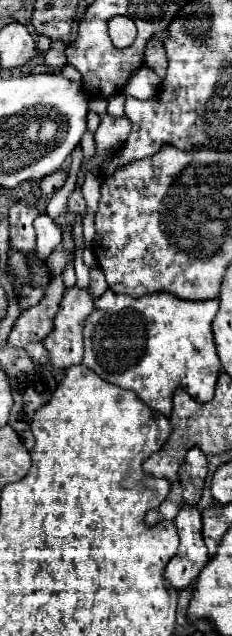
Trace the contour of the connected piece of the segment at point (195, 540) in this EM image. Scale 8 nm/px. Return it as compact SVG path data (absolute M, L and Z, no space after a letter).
M185 505L177 513L173 523L177 527L181 543L179 543L175 557L169 561L169 565L165 569L165 579L175 589L185 589L197 579L201 569L207 565L209 553L203 543L201 513L197 507Z

